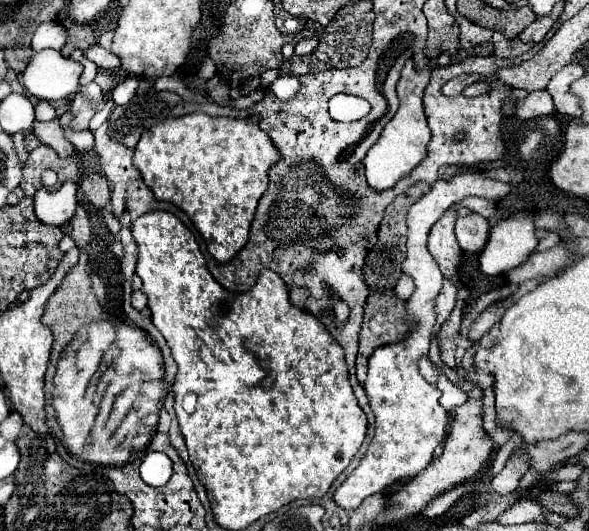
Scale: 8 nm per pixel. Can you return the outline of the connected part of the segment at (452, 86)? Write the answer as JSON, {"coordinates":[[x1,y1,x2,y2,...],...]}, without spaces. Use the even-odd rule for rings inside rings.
{"coordinates":[[459,75,459,77,453,77,453,79,449,79,443,87,441,87,441,91,443,91,443,95,459,95,459,93,463,93,463,89,467,87,467,85,471,85,471,83,475,83,475,81,479,81,479,75]]}

